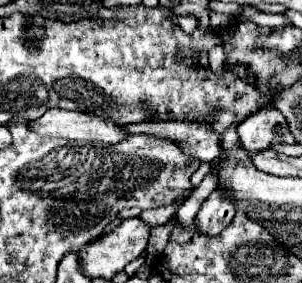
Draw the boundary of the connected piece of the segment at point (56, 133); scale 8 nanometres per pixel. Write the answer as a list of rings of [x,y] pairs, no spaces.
[[[61,108],[47,110],[39,120],[31,124],[37,134],[47,138],[119,144],[131,136],[123,126],[119,126],[109,116],[77,112],[77,110],[61,110]]]

